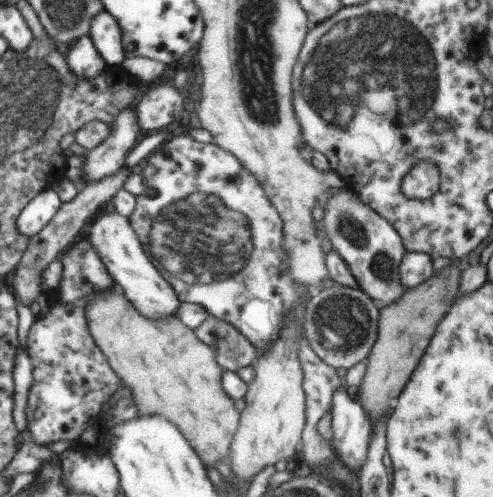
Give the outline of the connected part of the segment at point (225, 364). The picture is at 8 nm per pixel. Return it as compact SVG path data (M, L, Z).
M210 315L194 331L201 341L215 349L216 358L225 372L237 373L258 359L255 345L235 325Z

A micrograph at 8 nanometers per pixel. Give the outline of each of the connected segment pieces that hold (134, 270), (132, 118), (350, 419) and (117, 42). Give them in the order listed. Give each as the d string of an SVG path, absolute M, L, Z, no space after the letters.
M115 211L104 214L95 221L90 228L87 240L99 252L108 272L116 280L116 287L145 317L148 317L148 320L164 320L168 316L176 317L183 302L178 300L176 292L166 282L166 278L162 278L155 266L152 266L150 258L142 250L142 244L132 226L128 224L128 220Z
M135 108L120 111L110 129L111 134L104 142L85 154L84 184L98 182L110 174L116 174L126 165L126 156L139 142L142 134Z
M339 388L335 392L331 414L333 432L331 439L332 444L335 444L337 457L342 460L342 464L346 468L350 468L350 472L358 475L368 454L372 422L362 404L358 400L352 400L346 392L346 388Z
M108 11L100 12L92 23L91 39L98 54L104 58L109 66L123 64L124 47L122 44L122 30L118 20Z

